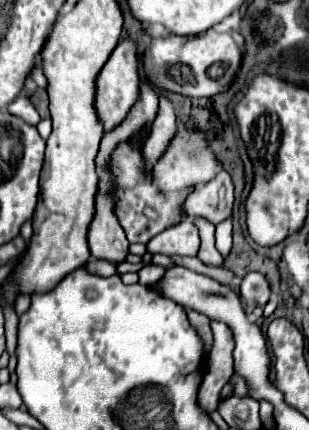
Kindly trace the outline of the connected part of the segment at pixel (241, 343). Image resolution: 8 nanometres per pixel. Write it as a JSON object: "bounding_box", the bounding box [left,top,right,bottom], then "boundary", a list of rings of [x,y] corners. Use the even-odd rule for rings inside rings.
{"bounding_box":[160,266,286,410],"boundary":[[[174,266],[170,270],[166,270],[166,274],[162,276],[160,280],[160,288],[162,288],[162,294],[174,302],[178,302],[180,306],[184,308],[190,308],[190,310],[196,310],[204,316],[208,316],[210,320],[216,320],[216,322],[224,322],[228,324],[230,332],[234,334],[234,352],[232,352],[232,358],[234,358],[234,374],[242,376],[248,384],[248,398],[254,398],[254,400],[268,400],[274,410],[282,410],[286,408],[286,402],[284,402],[284,396],[272,386],[272,382],[268,380],[268,374],[270,374],[270,356],[268,356],[268,350],[266,350],[266,340],[262,336],[262,330],[250,322],[250,318],[246,316],[244,308],[242,308],[242,302],[238,298],[238,294],[234,290],[230,290],[228,286],[224,284],[218,284],[216,280],[204,276],[204,274],[196,274],[184,266]]]}

